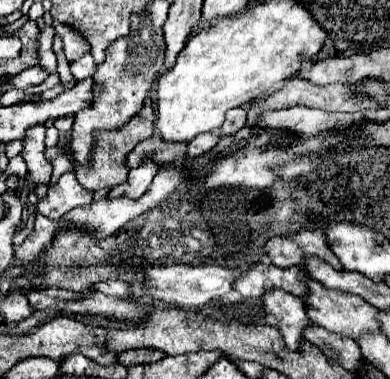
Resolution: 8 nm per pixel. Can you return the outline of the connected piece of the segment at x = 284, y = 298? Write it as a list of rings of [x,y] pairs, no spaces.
[[[267,290],[267,294],[263,294],[261,300],[265,316],[273,316],[279,320],[277,330],[283,336],[285,346],[289,350],[297,350],[299,340],[303,338],[303,326],[311,324],[303,300],[283,290]]]

